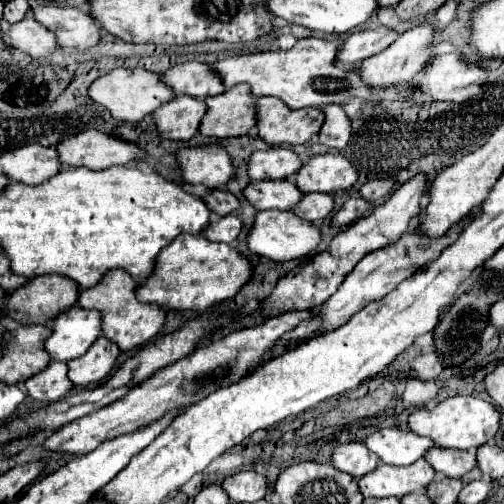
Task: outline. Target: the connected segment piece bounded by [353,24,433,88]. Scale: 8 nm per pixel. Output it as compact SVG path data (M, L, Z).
M429 24L415 26L415 28L407 30L407 32L403 32L381 54L375 54L371 58L365 58L365 60L353 64L353 70L357 70L361 74L361 78L363 78L363 82L367 82L367 86L371 86L371 88L385 88L385 86L401 84L401 82L417 80L419 76L423 76L425 62L431 58L431 46L429 46L431 40L433 40L433 28Z

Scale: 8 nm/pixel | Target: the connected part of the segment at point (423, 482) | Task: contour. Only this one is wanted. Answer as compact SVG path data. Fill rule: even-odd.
M417 460L405 468L381 464L377 470L365 474L359 480L359 488L365 498L403 498L411 492L423 492L433 480L433 476L435 470L427 464L427 460Z

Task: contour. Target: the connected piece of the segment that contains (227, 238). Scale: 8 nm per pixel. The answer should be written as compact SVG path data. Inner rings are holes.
M229 214L229 216L223 216L223 218L215 218L209 228L203 232L203 236L211 242L225 242L225 244L231 244L237 240L239 232L243 230L243 220L235 214Z

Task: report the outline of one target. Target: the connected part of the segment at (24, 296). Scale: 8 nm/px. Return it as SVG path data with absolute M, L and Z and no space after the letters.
M37 276L7 294L7 314L19 324L49 324L57 310L77 304L79 286L65 276Z

